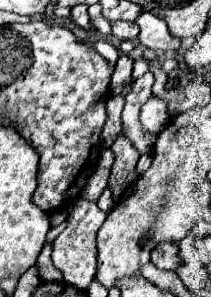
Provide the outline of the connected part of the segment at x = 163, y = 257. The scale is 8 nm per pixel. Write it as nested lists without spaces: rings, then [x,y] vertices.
[[[162,243],[162,245],[158,245],[152,251],[152,261],[160,269],[176,271],[178,263],[182,263],[182,259],[178,259],[178,245],[174,245],[174,243]]]

